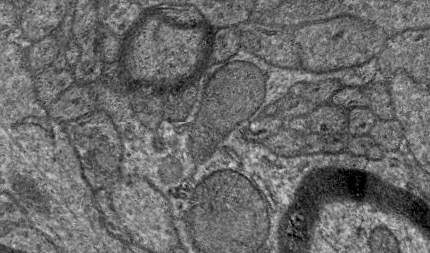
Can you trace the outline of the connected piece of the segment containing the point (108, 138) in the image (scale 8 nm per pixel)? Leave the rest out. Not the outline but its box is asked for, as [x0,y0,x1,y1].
[64,110,122,192]

